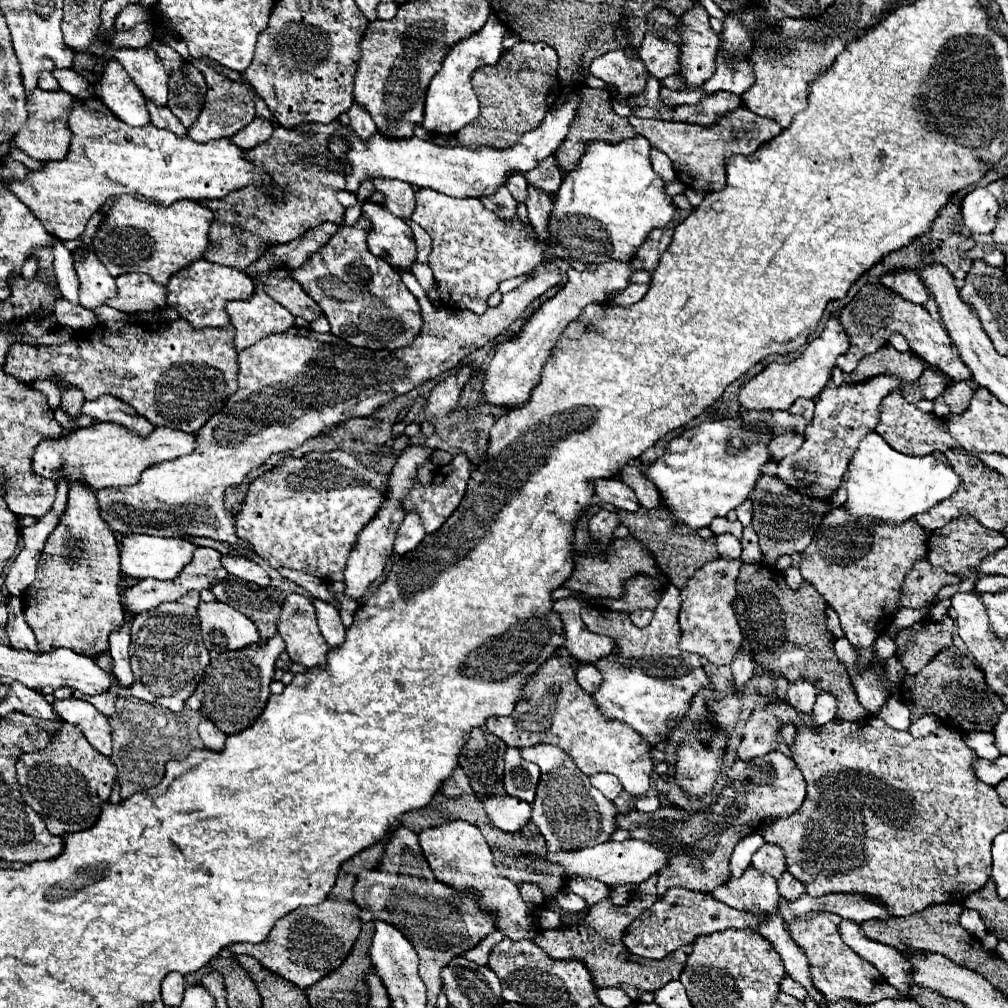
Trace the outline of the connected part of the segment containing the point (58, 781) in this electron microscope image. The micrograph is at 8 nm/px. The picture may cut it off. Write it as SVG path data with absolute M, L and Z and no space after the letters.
M68 722L60 728L56 742L44 750L20 754L16 772L24 802L42 816L46 828L54 836L90 828L100 814L100 804L110 798L116 782L116 766L112 760L108 756L100 756L100 752L84 740L80 728Z

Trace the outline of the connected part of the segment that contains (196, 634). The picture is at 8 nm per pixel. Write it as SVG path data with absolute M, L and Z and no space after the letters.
M188 592L176 602L160 604L154 610L154 614L143 612L134 618L132 621L132 644L130 644L130 648L132 648L130 666L132 666L132 674L136 676L136 682L132 686L124 688L124 686L120 686L120 682L116 682L114 672L112 672L112 658L106 652L100 656L92 656L92 660L96 660L96 664L100 664L100 668L104 668L104 672L108 672L108 676L112 676L112 688L106 694L85 696L74 688L61 687L54 691L54 697L56 699L90 700L90 703L98 708L104 716L112 716L116 698L126 696L126 694L132 694L140 700L162 704L174 712L180 712L184 708L186 700L194 694L196 684L200 682L200 678L208 666L208 660L210 660L208 650L200 636L200 620L196 616L198 602L200 602L200 592Z

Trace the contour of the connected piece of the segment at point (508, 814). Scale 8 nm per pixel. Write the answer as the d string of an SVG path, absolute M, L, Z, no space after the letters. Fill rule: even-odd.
M482 796L480 798L490 822L506 832L520 830L530 820L530 804L510 796Z

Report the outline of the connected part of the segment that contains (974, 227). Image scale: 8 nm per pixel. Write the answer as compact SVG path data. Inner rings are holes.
M974 188L962 198L960 224L972 234L990 234L994 230L998 202L986 188Z

